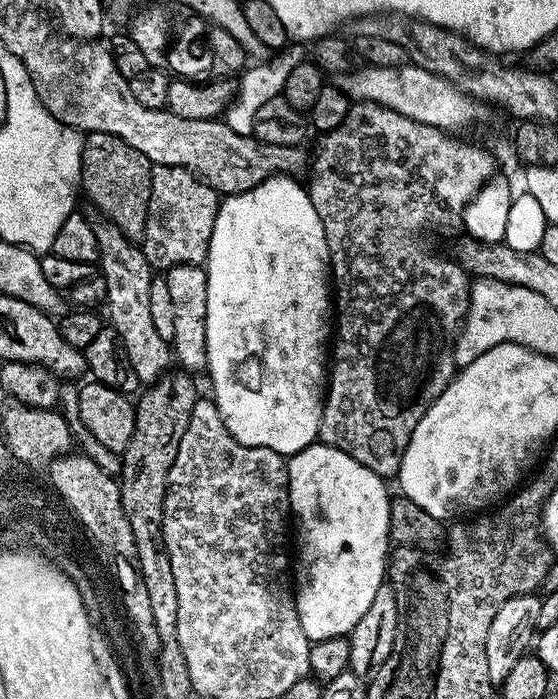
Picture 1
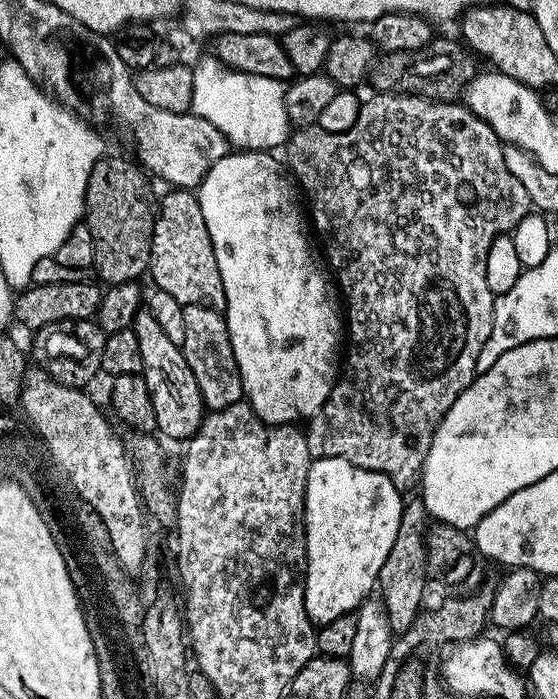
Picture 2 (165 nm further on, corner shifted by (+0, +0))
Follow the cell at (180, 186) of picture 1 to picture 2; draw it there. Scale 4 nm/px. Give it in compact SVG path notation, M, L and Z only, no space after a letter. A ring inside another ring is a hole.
M187 188L168 190L164 197L159 197L154 234L152 235L152 255L148 257L147 271L152 272L152 284L166 290L166 294L178 298L185 304L205 304L208 308L217 310L224 306L224 287L222 274L218 270L218 262L214 258L214 246L210 242L210 230L206 230L206 218L202 218L200 197L195 191Z

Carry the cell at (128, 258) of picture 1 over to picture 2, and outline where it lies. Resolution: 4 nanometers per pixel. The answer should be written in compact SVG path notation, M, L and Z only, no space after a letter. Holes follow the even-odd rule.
M142 310L136 315L131 327L134 334L138 334L138 346L142 353L142 375L150 390L150 402L154 406L159 435L169 436L170 439L181 442L191 440L204 421L206 409L202 402L202 394L198 390L198 382L194 382L190 366L186 366L183 347L170 342L170 337L162 331L162 326L158 326L154 314L147 310Z

